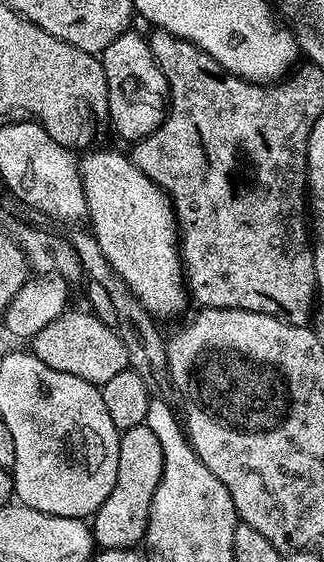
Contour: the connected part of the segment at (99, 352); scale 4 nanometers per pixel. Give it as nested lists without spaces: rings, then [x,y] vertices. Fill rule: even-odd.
[[[67,310],[59,318],[47,322],[47,326],[43,326],[31,338],[31,351],[34,356],[39,358],[39,362],[47,362],[47,366],[51,366],[51,370],[63,370],[63,374],[75,374],[75,378],[83,378],[83,382],[91,382],[100,386],[106,384],[111,378],[115,378],[115,374],[129,368],[127,346],[123,346],[116,328],[103,323],[100,318],[93,315],[92,311],[84,311]]]

